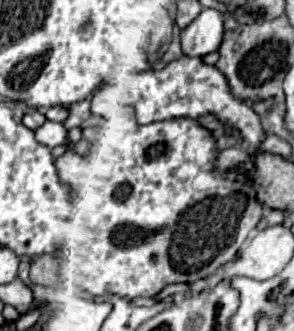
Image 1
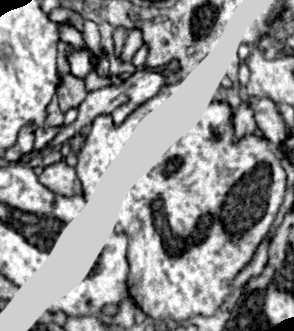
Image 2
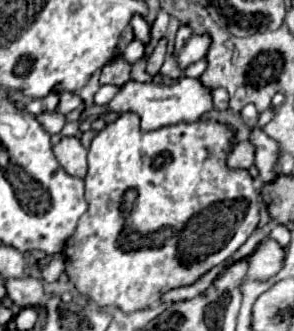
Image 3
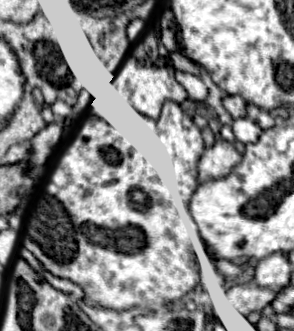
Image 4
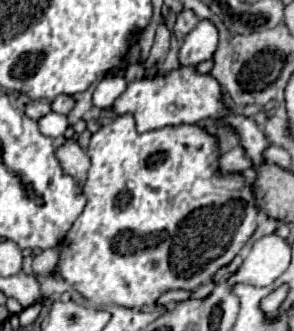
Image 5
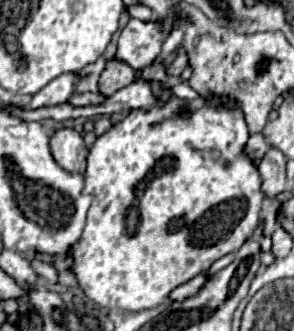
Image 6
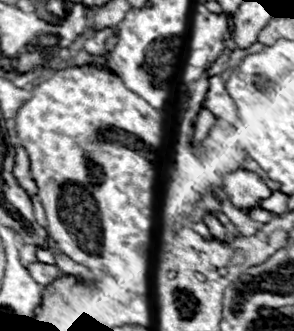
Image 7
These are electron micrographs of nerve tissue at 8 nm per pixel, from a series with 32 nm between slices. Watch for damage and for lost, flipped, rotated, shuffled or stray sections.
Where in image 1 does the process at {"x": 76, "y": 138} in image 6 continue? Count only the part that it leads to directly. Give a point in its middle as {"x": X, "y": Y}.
{"x": 74, "y": 171}

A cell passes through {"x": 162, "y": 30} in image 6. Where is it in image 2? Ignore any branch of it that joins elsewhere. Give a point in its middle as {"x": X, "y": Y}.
{"x": 82, "y": 62}

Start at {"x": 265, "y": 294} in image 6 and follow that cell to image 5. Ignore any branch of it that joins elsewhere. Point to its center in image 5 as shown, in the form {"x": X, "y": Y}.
{"x": 271, "y": 306}

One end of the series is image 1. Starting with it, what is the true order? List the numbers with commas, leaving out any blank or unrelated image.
1, 5, 4, 3, 2, 7, 6

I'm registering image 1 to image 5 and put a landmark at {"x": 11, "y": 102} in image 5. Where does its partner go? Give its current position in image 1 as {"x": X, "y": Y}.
{"x": 8, "y": 110}

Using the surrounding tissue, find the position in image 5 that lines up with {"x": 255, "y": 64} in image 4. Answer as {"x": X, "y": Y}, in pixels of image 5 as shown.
{"x": 56, "y": 61}

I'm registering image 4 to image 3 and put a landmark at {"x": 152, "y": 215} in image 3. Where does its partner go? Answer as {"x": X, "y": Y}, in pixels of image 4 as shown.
{"x": 104, "y": 211}

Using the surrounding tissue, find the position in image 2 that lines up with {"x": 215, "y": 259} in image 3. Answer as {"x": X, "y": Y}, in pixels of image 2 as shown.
{"x": 263, "y": 229}

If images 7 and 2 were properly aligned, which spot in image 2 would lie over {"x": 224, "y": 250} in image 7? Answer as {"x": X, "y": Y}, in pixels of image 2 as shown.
{"x": 141, "y": 33}

